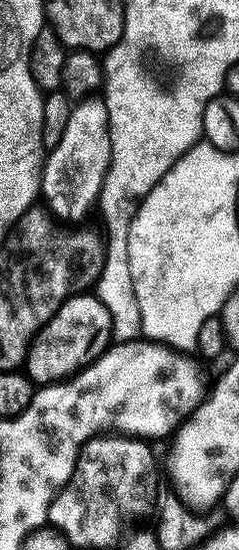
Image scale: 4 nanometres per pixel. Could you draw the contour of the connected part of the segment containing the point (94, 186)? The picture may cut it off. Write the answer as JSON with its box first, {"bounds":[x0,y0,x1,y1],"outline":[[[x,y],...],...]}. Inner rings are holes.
{"bounds":[39,96,110,222],"outline":[[[93,96],[72,104],[69,123],[61,134],[61,143],[46,154],[39,179],[42,204],[56,222],[79,221],[90,209],[92,212],[96,208],[110,154],[106,100]]]}

